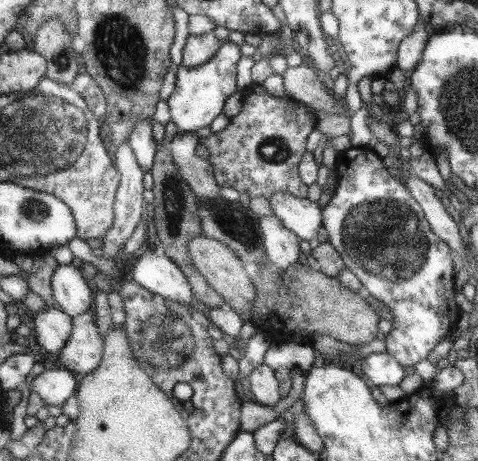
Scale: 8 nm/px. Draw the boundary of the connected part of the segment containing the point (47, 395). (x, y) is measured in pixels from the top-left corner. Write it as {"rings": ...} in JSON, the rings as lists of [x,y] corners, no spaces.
{"rings":[[[58,366],[45,369],[30,382],[32,393],[38,395],[46,405],[62,406],[77,387],[77,379],[71,375],[71,370]]]}

